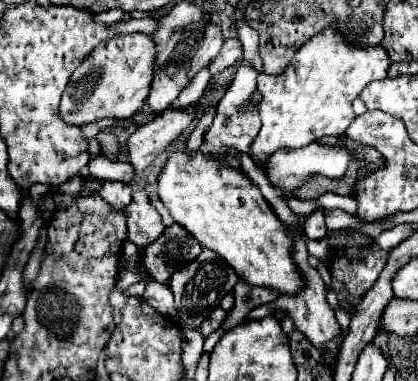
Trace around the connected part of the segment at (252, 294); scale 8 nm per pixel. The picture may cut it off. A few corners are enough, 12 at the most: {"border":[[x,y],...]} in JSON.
{"border":[[235,284],[235,304],[223,330],[235,328],[253,308],[279,296],[271,288]]}

